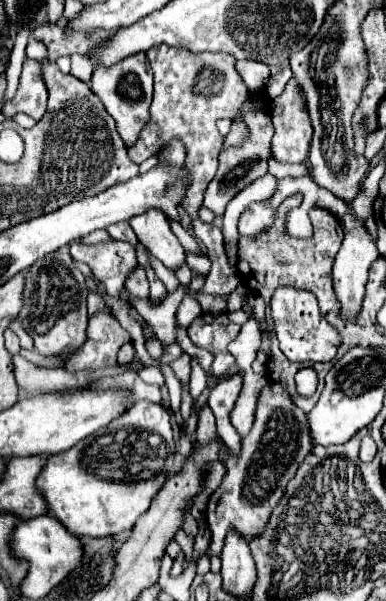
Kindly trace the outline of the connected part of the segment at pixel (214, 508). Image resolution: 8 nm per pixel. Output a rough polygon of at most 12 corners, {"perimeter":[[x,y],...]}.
{"perimeter":[[279,382],[207,504],[207,558],[261,536],[305,456],[307,414]]}

